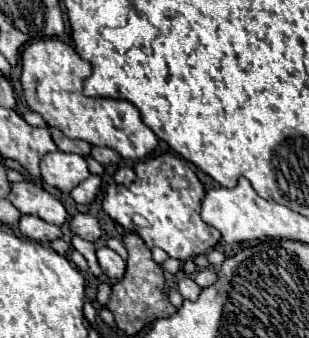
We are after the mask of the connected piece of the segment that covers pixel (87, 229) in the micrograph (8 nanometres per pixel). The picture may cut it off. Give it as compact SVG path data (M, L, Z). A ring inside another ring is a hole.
M91 214L73 216L71 222L69 222L69 228L71 228L73 234L77 234L83 240L89 240L89 242L97 242L101 238L101 234L103 234L97 218L93 218Z

